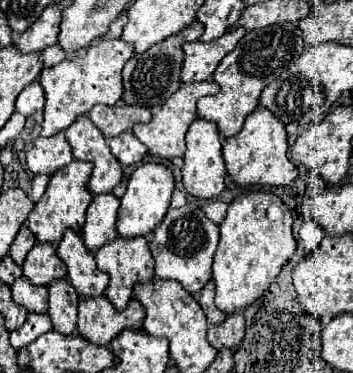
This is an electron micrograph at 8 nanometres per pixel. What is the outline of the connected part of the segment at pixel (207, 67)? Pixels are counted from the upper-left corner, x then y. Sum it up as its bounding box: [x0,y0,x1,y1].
[181,28,243,82]

